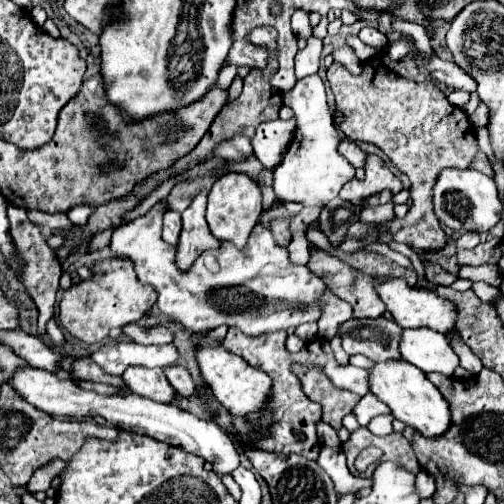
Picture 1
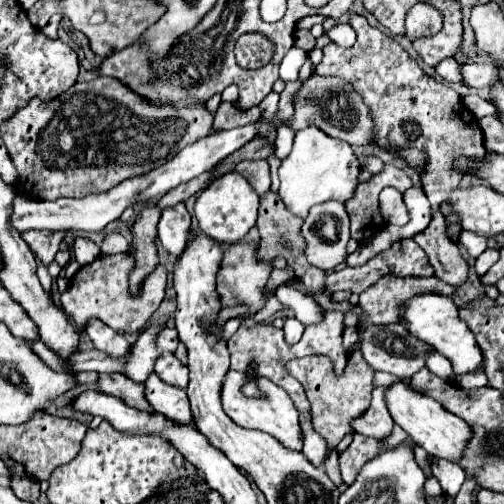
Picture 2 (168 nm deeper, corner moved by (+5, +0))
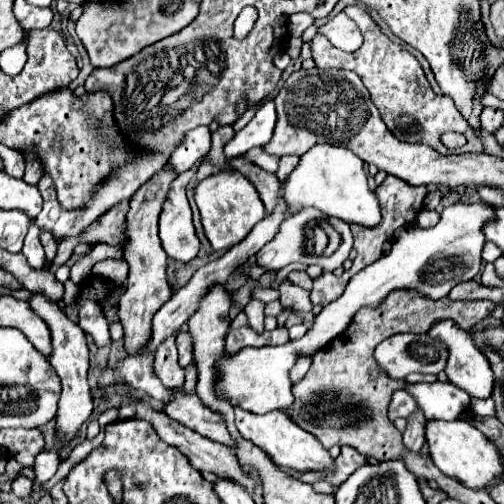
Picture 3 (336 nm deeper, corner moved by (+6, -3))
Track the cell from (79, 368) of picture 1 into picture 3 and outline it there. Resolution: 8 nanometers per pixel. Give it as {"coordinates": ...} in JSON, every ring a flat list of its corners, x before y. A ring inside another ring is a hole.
{"coordinates":[[142,399,136,401,134,407,136,407,136,419,148,421,148,423,156,429,156,433,158,433,158,437,160,437,162,441,166,441,168,445,180,449,180,453,184,453,184,455,188,457,188,461,190,461,190,465,192,465,194,469,198,469,198,471,210,471,210,473,214,473,214,475,226,475,228,479,236,479,238,483,244,483,244,487,246,487,248,491,254,489,256,481,250,479,248,475,244,475,242,467,236,463,236,457,232,455,232,451,230,451,226,445,216,443,216,441,212,441,212,439,206,439,206,437,198,435,196,431,192,431,192,429,180,425,178,421,170,419,166,413,156,411,154,407,150,407,150,405,148,405,146,401,142,401]]}

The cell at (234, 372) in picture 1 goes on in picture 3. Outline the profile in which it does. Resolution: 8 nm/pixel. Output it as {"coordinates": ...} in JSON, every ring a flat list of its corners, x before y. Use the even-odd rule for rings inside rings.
{"coordinates":[[234,407,236,413,236,427,240,435,256,443,266,451,266,455,280,467,284,469,294,469,294,471,316,471,324,467,332,467,332,457,330,453,322,447,318,439,312,437,312,433,300,429,290,415,284,411,272,411,266,415,258,415,252,411,244,411,242,407]]}

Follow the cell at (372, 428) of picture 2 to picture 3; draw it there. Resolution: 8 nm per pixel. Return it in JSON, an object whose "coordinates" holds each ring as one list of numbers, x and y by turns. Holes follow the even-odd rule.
{"coordinates":[[396,391,388,405,388,419,390,421,394,421,398,417,408,419,408,415,412,415,416,409,418,409,418,405,416,405,414,397,410,397,406,391]]}

